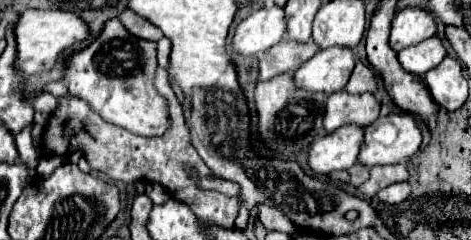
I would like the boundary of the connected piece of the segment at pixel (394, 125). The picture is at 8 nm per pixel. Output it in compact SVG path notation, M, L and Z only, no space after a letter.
M387 114L365 128L359 162L365 166L407 162L421 146L421 128L413 114Z

